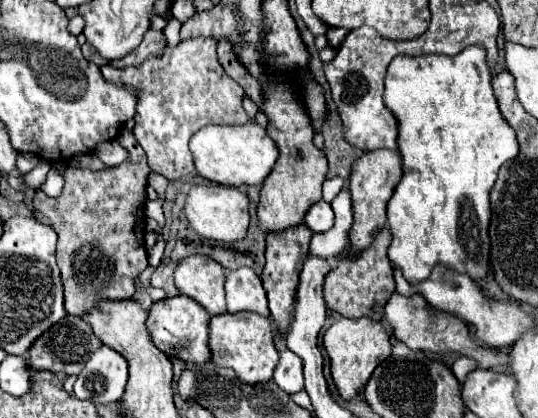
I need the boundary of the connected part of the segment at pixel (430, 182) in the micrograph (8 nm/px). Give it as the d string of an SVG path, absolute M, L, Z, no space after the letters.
M470 46L456 56L396 56L386 74L384 104L398 120L398 152L404 172L386 206L388 228L392 232L388 258L412 282L430 276L430 270L438 262L480 280L490 268L490 188L494 186L498 168L518 154L514 128L502 118L490 90L492 74L486 64L486 50L482 46Z

